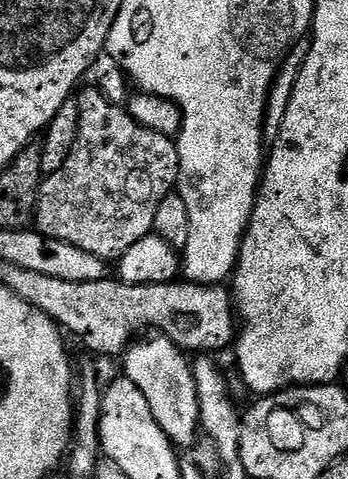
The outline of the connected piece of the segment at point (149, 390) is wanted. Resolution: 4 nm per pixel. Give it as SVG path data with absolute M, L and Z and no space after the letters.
M153 338L157 339L149 339L146 343L134 342L125 352L124 378L139 385L139 390L143 397L147 397L147 405L151 405L151 413L155 413L155 421L159 421L163 433L167 433L174 444L189 443L193 438L198 438L201 425L197 382L193 376L190 356L167 338Z

